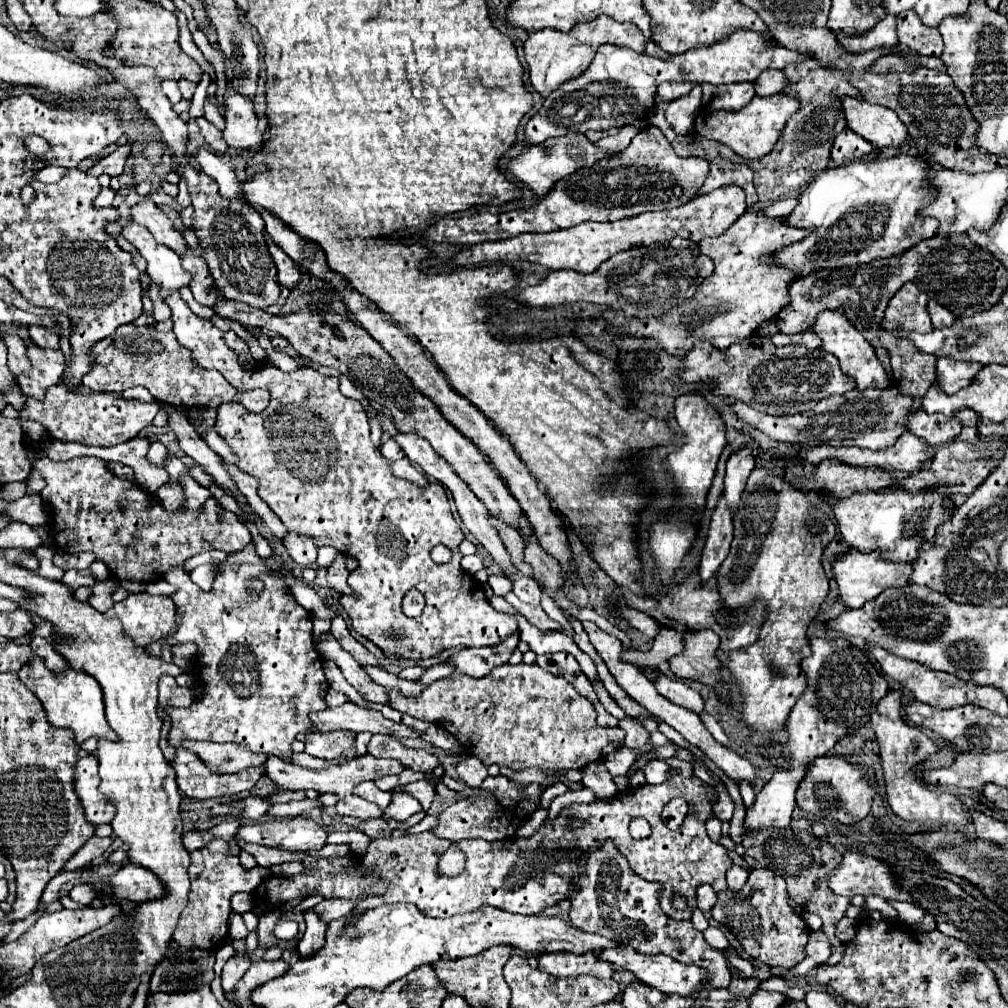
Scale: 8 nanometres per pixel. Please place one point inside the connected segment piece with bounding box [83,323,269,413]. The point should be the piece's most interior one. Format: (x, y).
(133, 356)

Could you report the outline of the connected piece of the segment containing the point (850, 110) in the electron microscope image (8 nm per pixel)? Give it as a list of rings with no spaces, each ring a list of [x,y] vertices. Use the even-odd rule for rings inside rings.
[[[843,97],[847,127],[873,143],[873,147],[901,147],[907,139],[907,127],[883,105],[871,105],[865,99]]]

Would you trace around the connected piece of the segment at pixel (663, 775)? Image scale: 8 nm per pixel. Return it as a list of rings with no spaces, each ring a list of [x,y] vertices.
[[[655,759],[655,761],[651,761],[651,763],[645,765],[643,773],[645,773],[647,783],[663,783],[667,779],[667,775],[669,775],[669,769],[671,767],[667,765],[667,761]]]

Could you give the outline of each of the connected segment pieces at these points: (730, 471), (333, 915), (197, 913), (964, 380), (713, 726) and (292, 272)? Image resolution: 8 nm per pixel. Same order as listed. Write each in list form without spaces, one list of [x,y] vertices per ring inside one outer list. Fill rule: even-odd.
[[[741,449],[735,451],[729,461],[727,461],[727,475],[725,475],[725,489],[723,489],[723,499],[727,499],[727,507],[735,515],[741,493],[745,489],[749,473],[755,469],[755,459],[751,449]]]
[[[323,899],[321,903],[317,903],[317,905],[313,907],[313,911],[315,911],[325,923],[329,923],[329,921],[333,921],[333,919],[345,917],[353,907],[355,907],[355,903],[353,903],[353,901],[347,901],[347,899]]]
[[[213,839],[207,847],[199,849],[199,873],[197,877],[191,877],[189,903],[181,913],[181,923],[173,935],[173,939],[187,949],[219,949],[227,941],[225,935],[229,929],[231,895],[237,891],[255,889],[261,879],[269,875],[269,869],[259,865],[249,873],[243,871],[239,857],[233,857],[229,851],[229,843],[223,839]]]
[[[941,357],[937,361],[937,381],[947,395],[953,395],[955,391],[969,387],[975,375],[981,371],[981,367],[983,365],[979,363],[965,363]]]
[[[701,711],[699,713],[701,715],[701,719],[703,719],[703,725],[707,727],[707,731],[719,741],[719,743],[723,743],[723,745],[729,745],[729,741],[727,741],[727,735],[723,733],[723,729],[721,729],[721,725],[719,725],[719,721],[713,717],[713,715],[709,715],[707,711]]]
[[[265,233],[265,241],[267,241],[267,247],[269,247],[269,253],[275,261],[275,267],[277,267],[277,281],[289,289],[293,289],[299,281],[299,267],[279,249],[275,249],[275,245],[271,243],[269,235]]]

